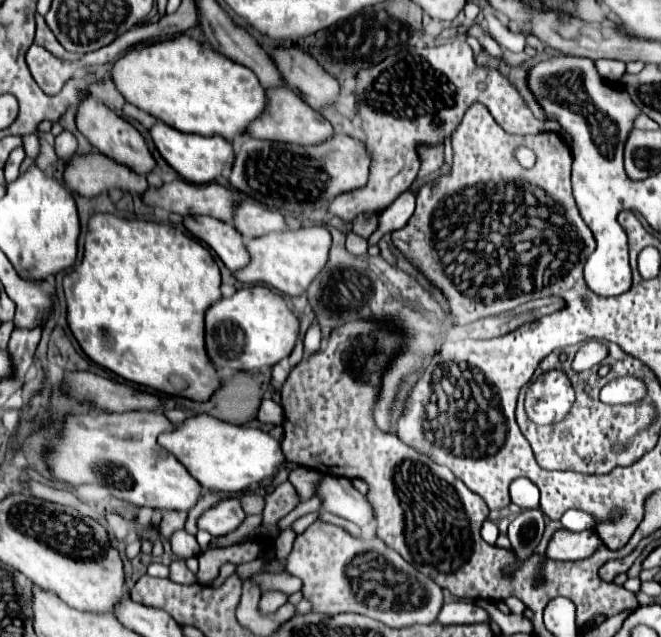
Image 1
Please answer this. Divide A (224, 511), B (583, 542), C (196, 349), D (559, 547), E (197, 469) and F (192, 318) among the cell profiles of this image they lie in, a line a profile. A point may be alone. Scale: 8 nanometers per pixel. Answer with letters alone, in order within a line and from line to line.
A
B D
C F
E

